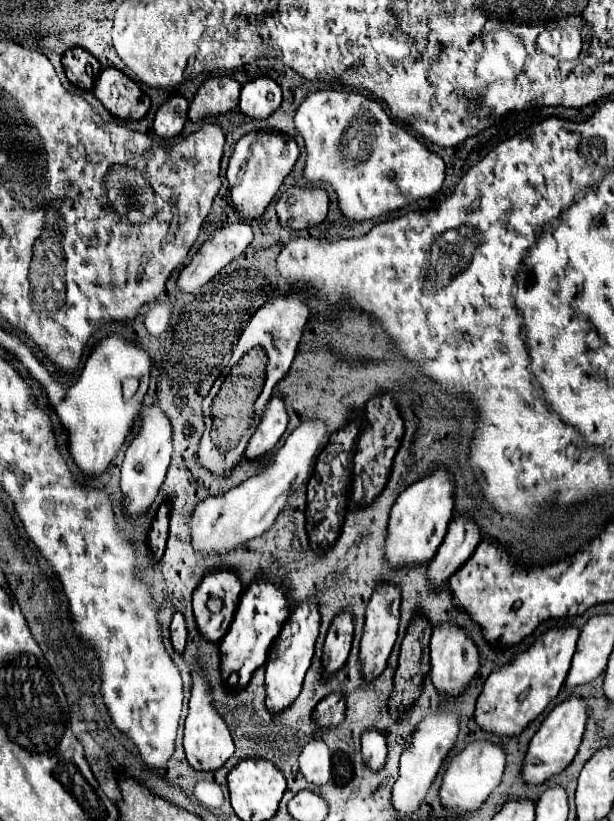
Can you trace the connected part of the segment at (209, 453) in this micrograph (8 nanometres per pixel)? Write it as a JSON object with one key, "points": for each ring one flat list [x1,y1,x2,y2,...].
{"points":[[239,442,237,450,231,450,229,454,221,454,219,450,205,450,205,446,199,446,195,452,197,464,201,464,213,476,229,476,241,462,245,446,247,442]]}

